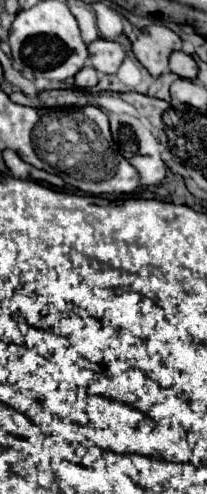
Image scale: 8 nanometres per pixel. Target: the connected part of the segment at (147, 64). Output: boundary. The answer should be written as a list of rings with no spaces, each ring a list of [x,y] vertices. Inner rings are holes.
[[[146,26],[132,42],[132,52],[138,62],[152,74],[160,76],[168,72],[168,56],[182,48],[182,40],[166,26]]]

